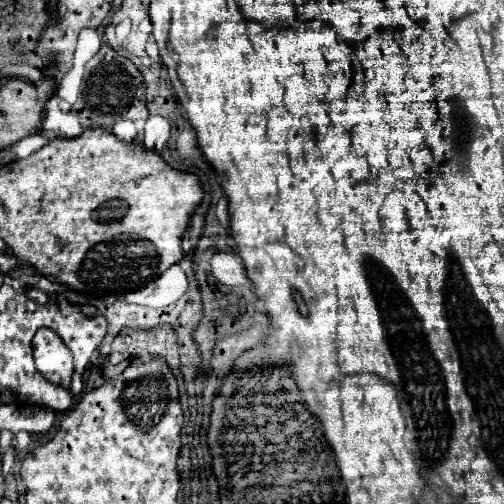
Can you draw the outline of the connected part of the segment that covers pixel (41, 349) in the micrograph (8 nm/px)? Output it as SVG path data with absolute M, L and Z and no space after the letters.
M37 330L33 338L33 356L37 370L45 378L71 378L73 358L63 340L53 330Z

